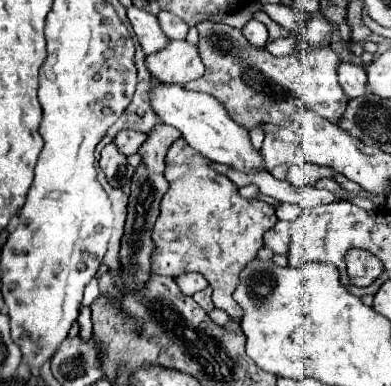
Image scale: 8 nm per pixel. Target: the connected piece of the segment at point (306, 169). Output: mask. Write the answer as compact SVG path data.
M301 163L301 165L293 165L289 167L287 173L287 181L295 187L303 187L303 185L315 185L319 179L323 177L333 177L335 171L333 169L325 169L323 165L313 165L313 163Z

